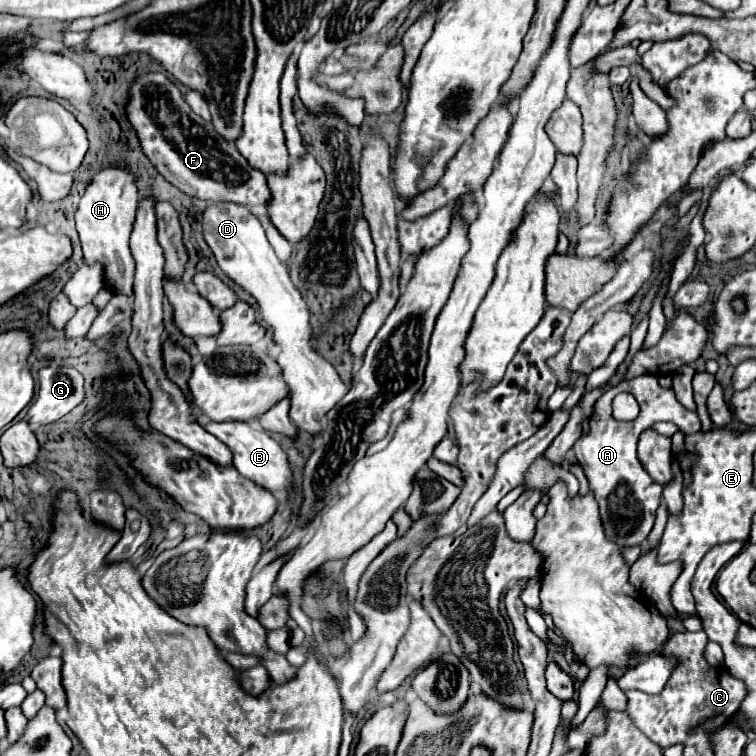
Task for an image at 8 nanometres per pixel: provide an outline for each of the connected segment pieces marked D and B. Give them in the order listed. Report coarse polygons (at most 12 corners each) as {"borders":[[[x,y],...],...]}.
{"borders":[[[248,205],[202,215],[220,269],[260,309],[290,387],[318,435],[348,387],[314,349],[310,309]],[[206,421],[242,477],[290,491],[282,447],[242,421]]]}

